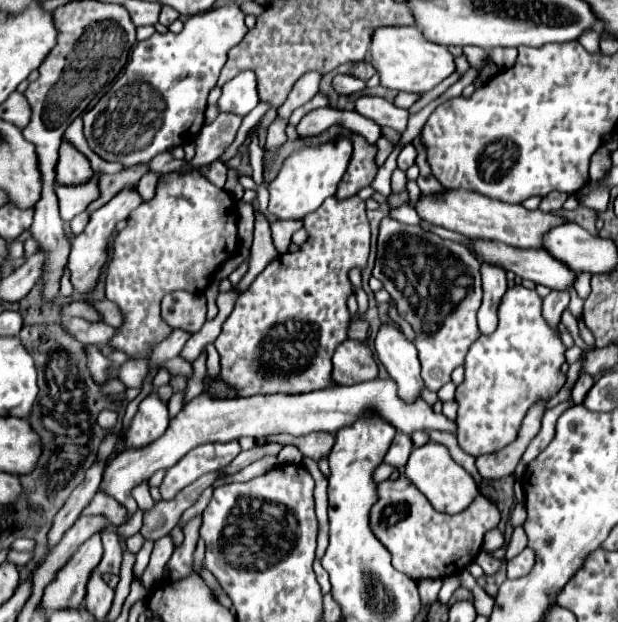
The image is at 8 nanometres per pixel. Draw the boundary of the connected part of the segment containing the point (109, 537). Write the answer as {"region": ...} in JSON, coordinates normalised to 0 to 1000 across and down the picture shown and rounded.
{"region":[[[176,847],[163,860],[167,867],[167,895],[157,908],[160,921],[193,921],[196,899],[199,899],[199,879],[189,870],[189,850]]]}

